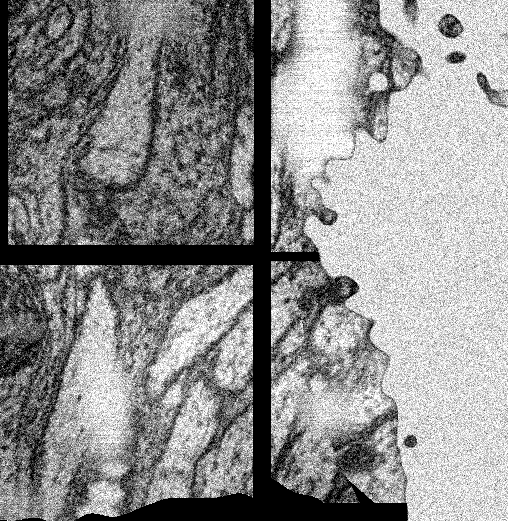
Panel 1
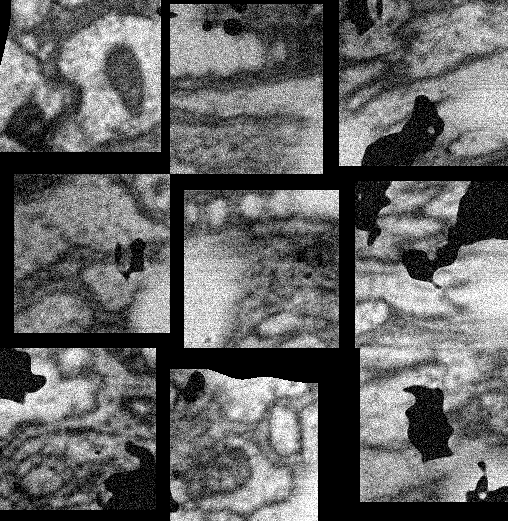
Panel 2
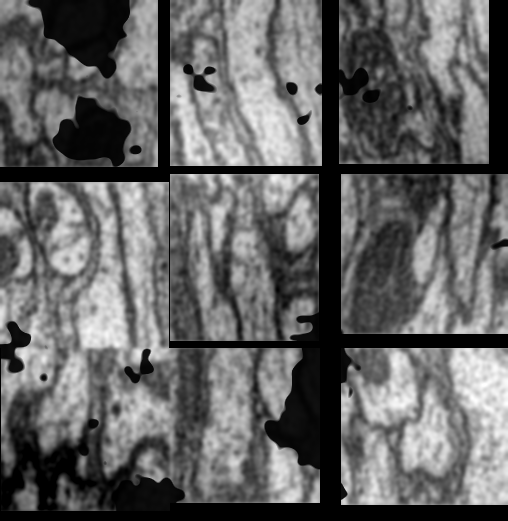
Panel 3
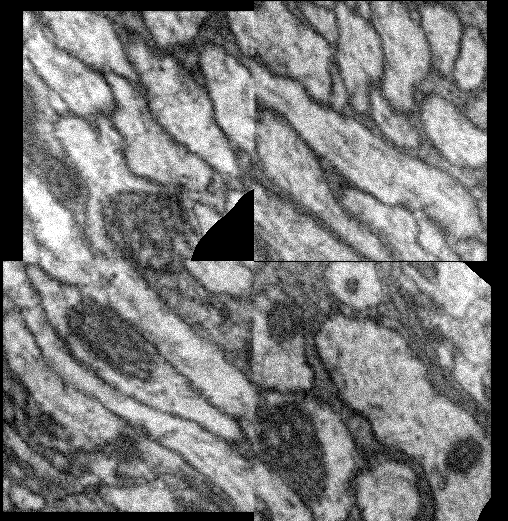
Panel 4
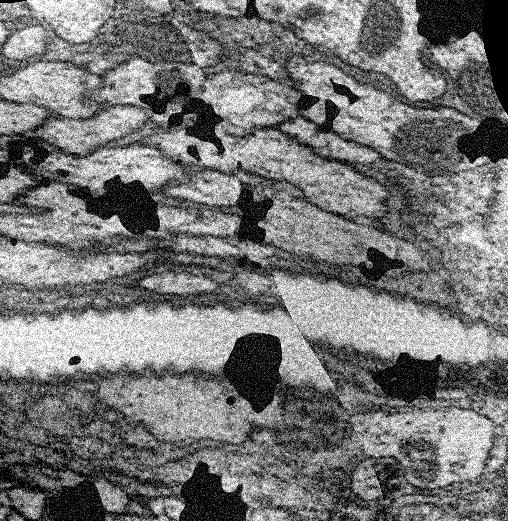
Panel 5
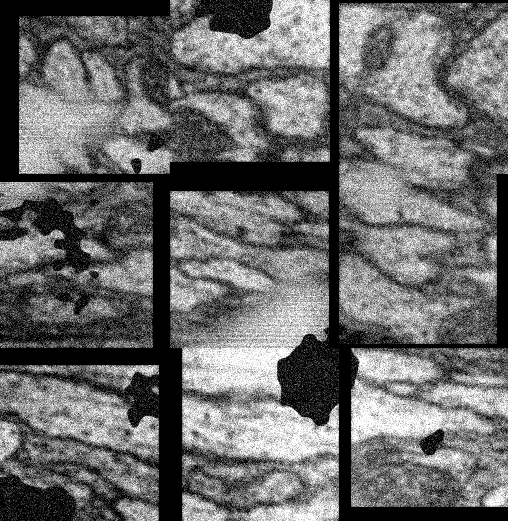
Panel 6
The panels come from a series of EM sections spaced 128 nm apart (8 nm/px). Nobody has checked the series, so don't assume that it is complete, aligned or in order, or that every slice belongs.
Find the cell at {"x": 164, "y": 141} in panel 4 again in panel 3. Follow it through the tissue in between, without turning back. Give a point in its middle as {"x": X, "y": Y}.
{"x": 275, "y": 372}

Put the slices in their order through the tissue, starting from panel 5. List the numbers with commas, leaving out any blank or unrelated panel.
5, 2, 1, 3, 6, 4

